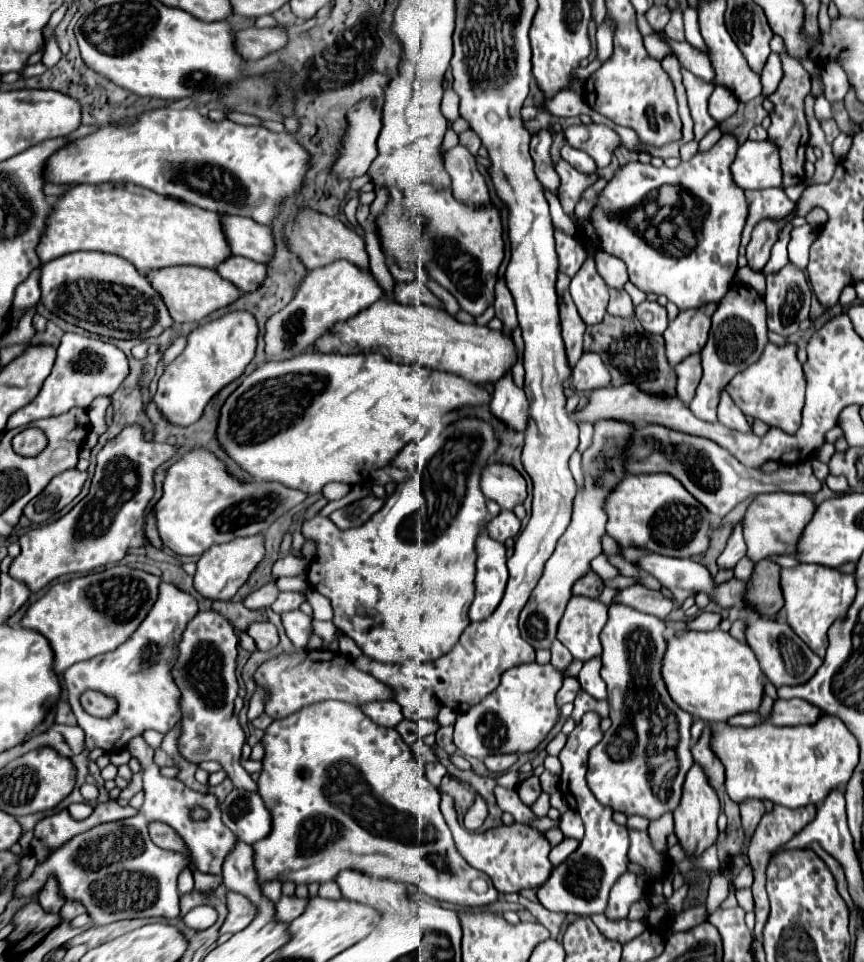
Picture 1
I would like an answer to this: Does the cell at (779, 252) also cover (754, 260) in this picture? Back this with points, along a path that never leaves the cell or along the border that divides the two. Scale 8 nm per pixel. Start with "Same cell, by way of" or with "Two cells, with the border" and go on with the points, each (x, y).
Two cells, with the border (762, 273), (765, 265), (769, 262), (770, 252), (775, 241), (777, 241), (779, 231), (787, 223), (791, 222)

